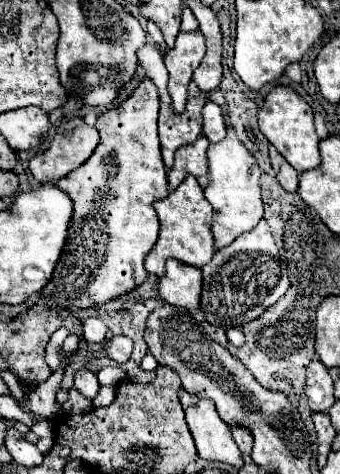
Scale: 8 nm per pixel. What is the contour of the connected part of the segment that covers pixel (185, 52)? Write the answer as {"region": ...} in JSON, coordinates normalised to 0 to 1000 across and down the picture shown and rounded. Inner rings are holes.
{"region":[[[529,68],[518,80],[518,97],[488,105],[482,114],[482,131],[500,156],[494,194],[500,194],[506,228],[518,241],[547,232],[547,190],[600,114],[606,114],[606,93],[588,68],[565,68],[565,72]]]}

